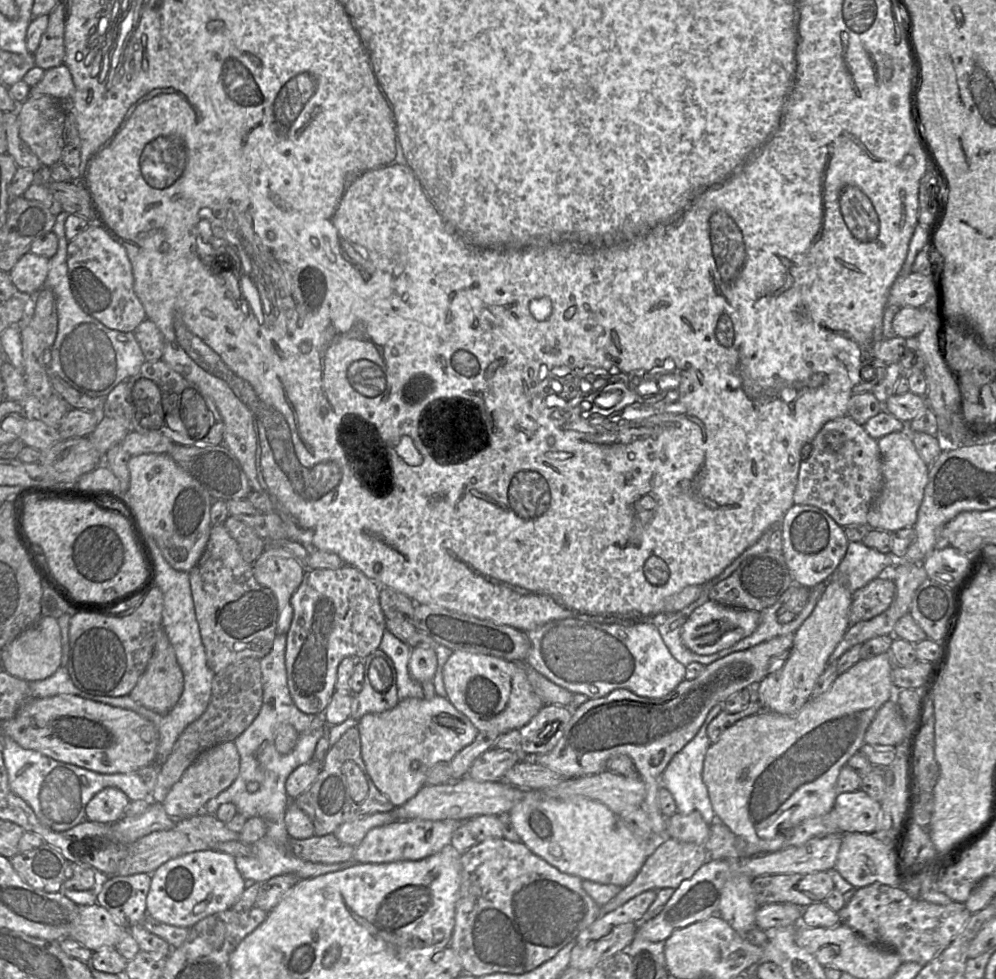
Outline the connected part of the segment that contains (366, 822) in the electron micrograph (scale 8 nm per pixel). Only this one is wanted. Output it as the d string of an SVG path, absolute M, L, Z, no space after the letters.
M392 811L376 812L350 822L343 823L333 833L342 843L356 847L373 828L396 821Z

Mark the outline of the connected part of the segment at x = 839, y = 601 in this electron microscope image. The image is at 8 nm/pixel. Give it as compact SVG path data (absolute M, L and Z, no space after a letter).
M827 580L826 588L810 616L794 634L789 655L780 668L763 677L756 685L754 698L768 710L782 715L797 713L811 698L817 679L850 626L849 611L852 592L835 580Z

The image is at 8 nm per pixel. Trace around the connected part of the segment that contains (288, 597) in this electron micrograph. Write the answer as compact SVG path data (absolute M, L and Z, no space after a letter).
M267 547L253 563L256 581L269 588L278 603L276 634L287 634L292 618L292 596L300 586L307 568L289 553Z

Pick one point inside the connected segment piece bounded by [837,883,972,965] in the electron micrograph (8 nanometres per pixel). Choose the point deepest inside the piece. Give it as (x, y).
(918, 931)

